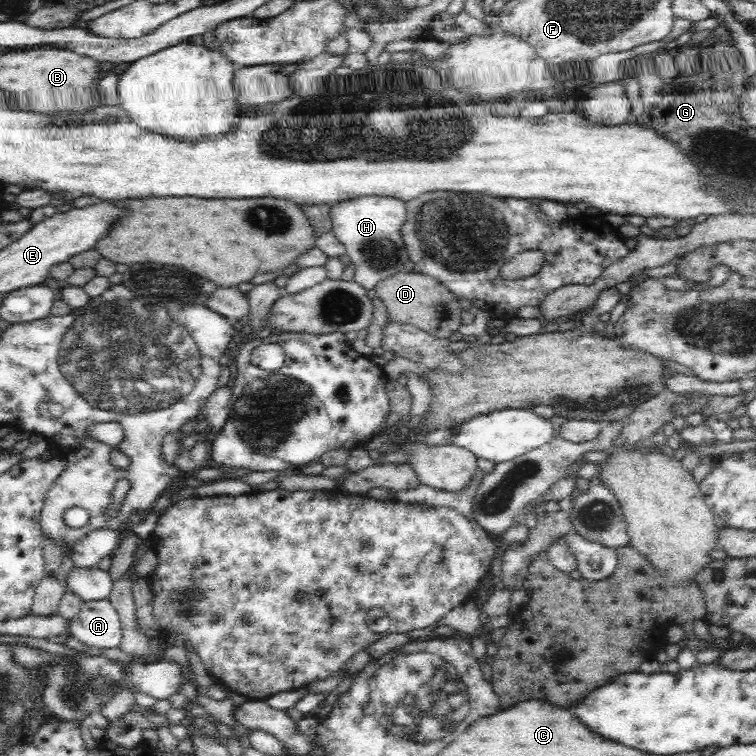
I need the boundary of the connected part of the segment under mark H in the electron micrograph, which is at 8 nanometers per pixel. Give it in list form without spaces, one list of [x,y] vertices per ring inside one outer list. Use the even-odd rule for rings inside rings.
[[[369,196],[347,200],[329,208],[332,235],[344,246],[355,266],[355,280],[365,290],[373,289],[378,281],[404,271],[404,261],[409,258],[402,239],[405,225],[405,202],[398,198]]]

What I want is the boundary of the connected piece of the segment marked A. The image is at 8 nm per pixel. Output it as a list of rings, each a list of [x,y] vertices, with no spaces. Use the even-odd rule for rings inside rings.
[[[109,599],[83,601],[78,616],[68,621],[71,636],[88,648],[116,648],[121,643],[119,614]]]

